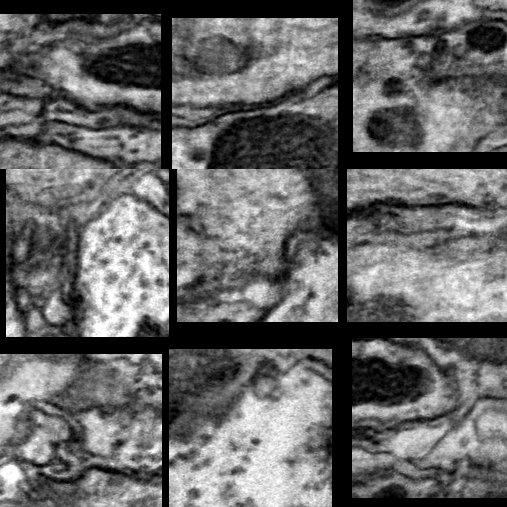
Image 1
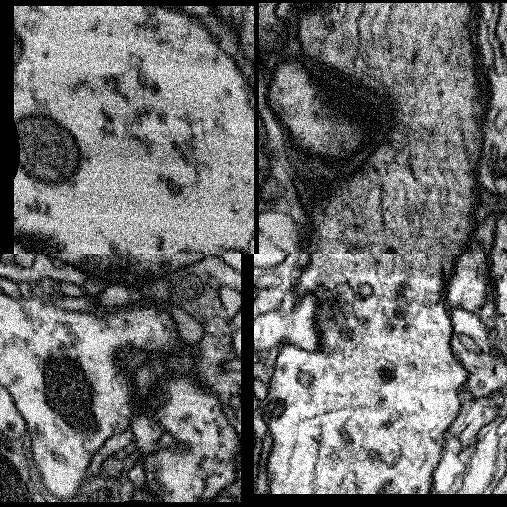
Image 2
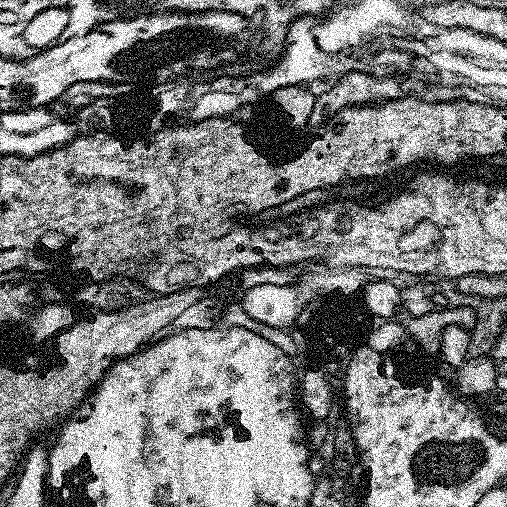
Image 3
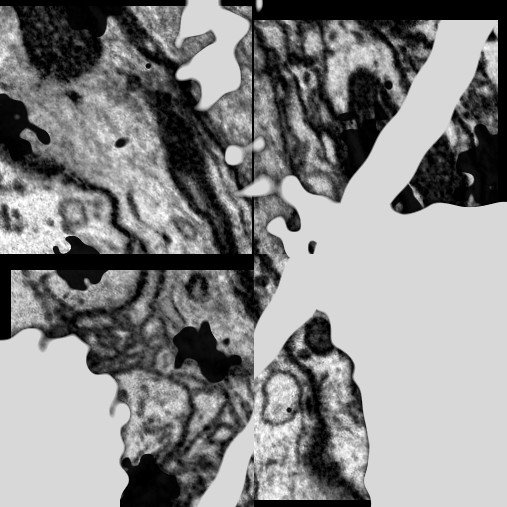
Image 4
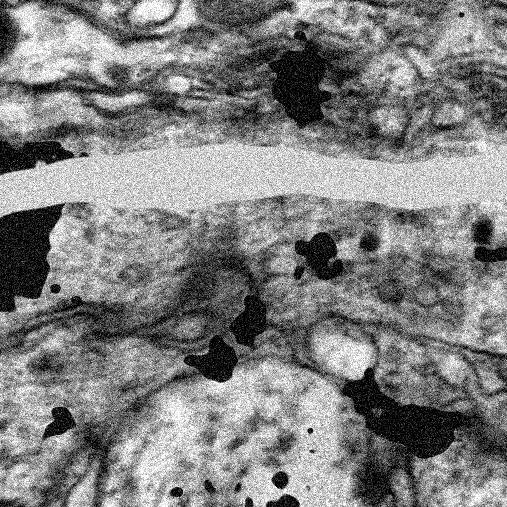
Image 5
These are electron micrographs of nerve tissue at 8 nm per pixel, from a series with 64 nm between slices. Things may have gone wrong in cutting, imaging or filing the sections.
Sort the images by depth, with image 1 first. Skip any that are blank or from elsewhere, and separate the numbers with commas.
1, 4, 3, 5, 2

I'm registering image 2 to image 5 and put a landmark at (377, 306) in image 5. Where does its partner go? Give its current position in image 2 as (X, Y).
(312, 268)

